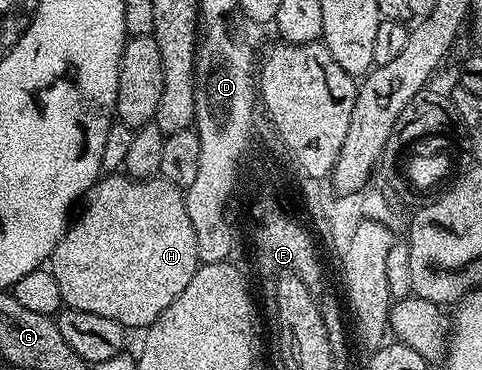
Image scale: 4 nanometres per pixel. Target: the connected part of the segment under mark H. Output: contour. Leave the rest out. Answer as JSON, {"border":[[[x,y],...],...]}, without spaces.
{"border":[[[111,172],[87,191],[82,206],[83,211],[74,215],[49,259],[64,307],[105,316],[105,320],[113,320],[124,328],[150,326],[185,292],[185,284],[193,280],[201,265],[184,191],[161,176],[133,178],[126,172]]]}

